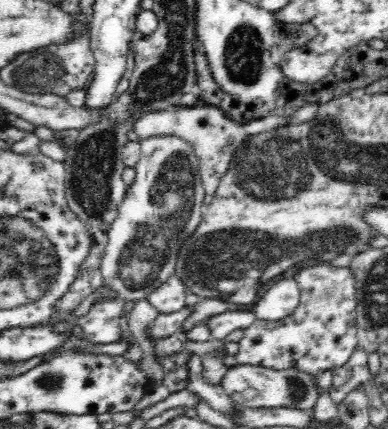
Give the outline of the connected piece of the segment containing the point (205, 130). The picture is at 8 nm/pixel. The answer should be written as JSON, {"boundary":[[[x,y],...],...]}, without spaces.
{"boundary":[[[182,107],[176,112],[169,110],[157,110],[143,114],[133,122],[134,132],[139,140],[155,136],[175,136],[189,143],[195,151],[195,157],[199,162],[200,183],[204,187],[205,194],[213,196],[219,188],[221,178],[229,169],[233,154],[248,141],[250,137],[243,124],[237,124],[233,120],[227,120],[225,112],[217,110],[217,107]]]}

